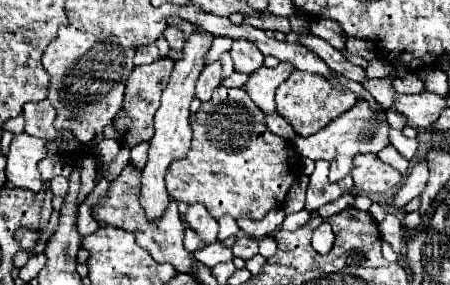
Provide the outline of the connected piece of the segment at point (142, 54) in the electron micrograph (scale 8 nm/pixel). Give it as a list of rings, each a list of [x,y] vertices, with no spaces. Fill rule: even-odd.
[[[155,43],[143,45],[143,47],[139,47],[139,51],[135,51],[135,65],[147,65],[147,63],[155,63],[159,59],[161,59],[161,55],[159,55],[159,49]]]

